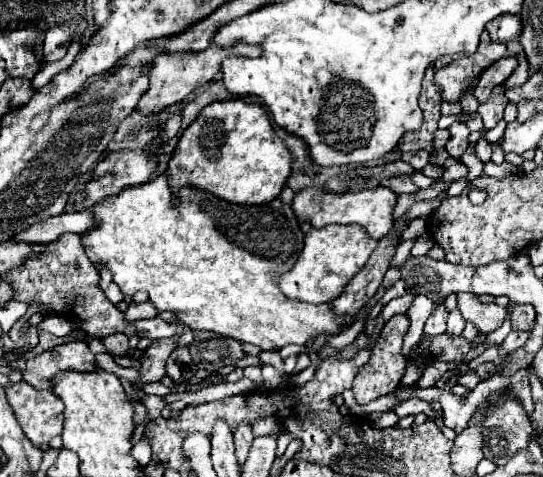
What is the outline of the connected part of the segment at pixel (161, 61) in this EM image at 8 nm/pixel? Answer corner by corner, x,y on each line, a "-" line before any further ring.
234,42
232,46
218,46
212,44
208,50
202,52
168,52
168,54
160,54
154,64
150,66
150,88
148,92
140,98
138,102
138,110
142,110
144,114
150,112
160,112
170,104
182,102
190,92
194,92
196,88
216,80
216,76
220,74
220,66
222,60
226,56
248,56
248,58
256,58
262,54
260,46
250,46
246,42

